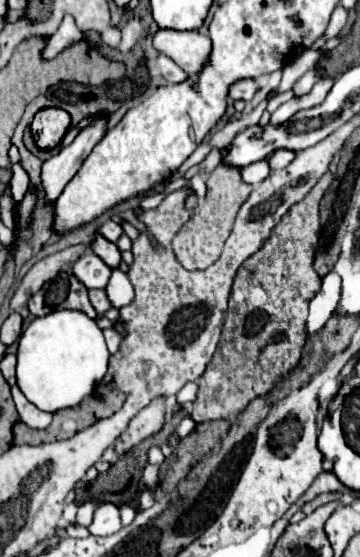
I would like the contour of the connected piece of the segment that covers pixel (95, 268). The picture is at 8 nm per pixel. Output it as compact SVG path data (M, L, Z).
M87 250L75 264L73 264L73 274L77 276L77 280L81 284L85 284L85 288L105 288L111 276L111 268L107 268L107 264L103 264L103 260L99 260L99 256L95 256L95 252Z

